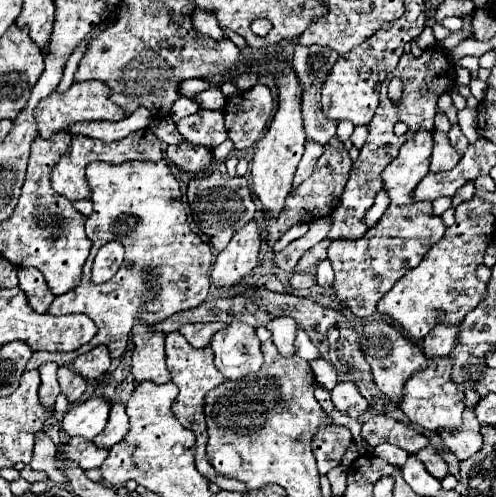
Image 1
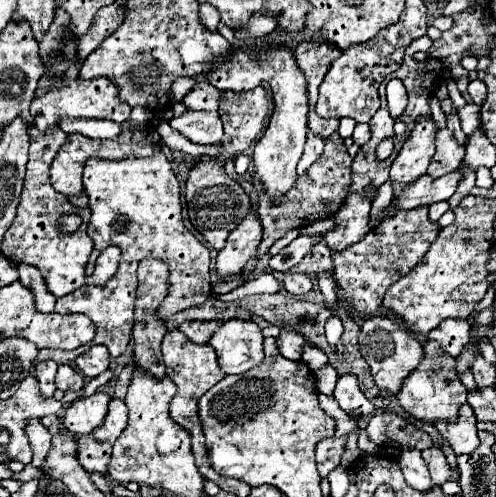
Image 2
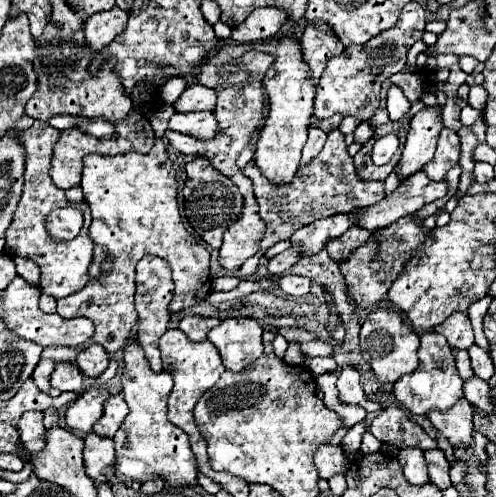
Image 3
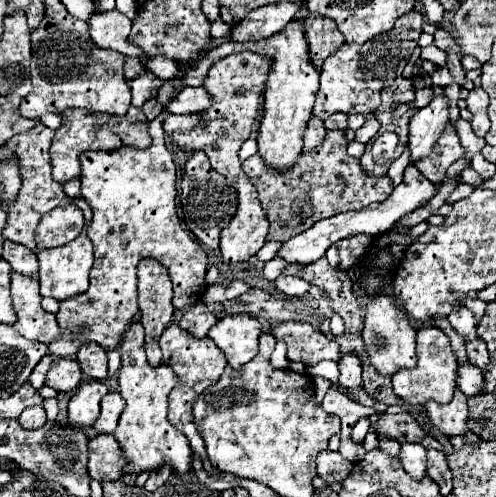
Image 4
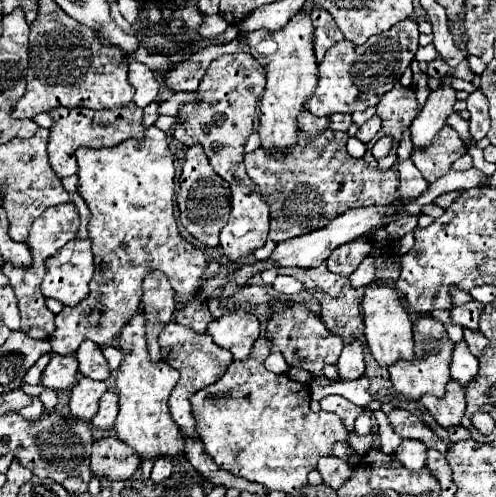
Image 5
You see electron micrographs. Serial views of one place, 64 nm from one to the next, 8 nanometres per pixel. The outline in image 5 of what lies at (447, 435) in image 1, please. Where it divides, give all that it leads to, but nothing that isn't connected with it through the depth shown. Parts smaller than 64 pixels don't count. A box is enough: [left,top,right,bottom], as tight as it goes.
[420,380,466,430]

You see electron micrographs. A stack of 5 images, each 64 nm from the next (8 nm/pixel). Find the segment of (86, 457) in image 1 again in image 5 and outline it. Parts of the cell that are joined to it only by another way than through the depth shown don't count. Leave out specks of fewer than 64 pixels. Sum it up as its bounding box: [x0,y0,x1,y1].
[90,436,140,480]

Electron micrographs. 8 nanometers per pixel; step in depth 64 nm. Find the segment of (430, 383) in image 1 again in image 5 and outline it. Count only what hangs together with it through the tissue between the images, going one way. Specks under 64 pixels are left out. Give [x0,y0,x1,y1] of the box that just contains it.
[390,316,454,400]

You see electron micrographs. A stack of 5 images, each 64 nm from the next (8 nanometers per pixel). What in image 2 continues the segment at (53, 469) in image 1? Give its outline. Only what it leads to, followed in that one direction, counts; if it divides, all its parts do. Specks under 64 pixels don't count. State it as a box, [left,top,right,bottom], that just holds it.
[28,420,52,468]

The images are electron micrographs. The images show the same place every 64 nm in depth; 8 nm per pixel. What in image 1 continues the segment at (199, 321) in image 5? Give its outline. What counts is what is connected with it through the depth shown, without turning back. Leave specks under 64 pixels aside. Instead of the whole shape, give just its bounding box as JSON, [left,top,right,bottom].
[180,322,224,348]

